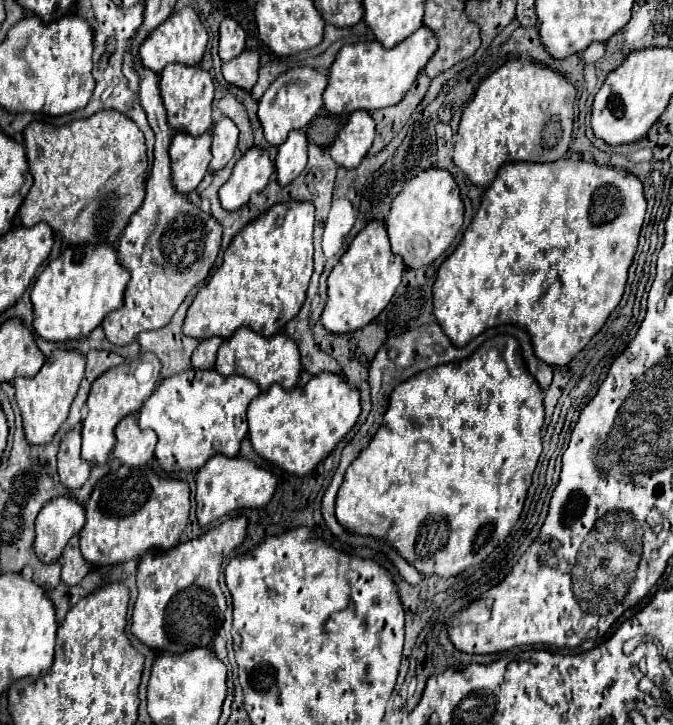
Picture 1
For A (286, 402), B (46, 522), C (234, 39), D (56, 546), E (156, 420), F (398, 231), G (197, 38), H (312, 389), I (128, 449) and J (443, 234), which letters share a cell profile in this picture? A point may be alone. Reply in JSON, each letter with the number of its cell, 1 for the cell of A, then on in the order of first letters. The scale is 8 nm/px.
{"A":1,"B":2,"C":3,"D":2,"E":4,"F":5,"G":6,"H":1,"I":7,"J":5}

